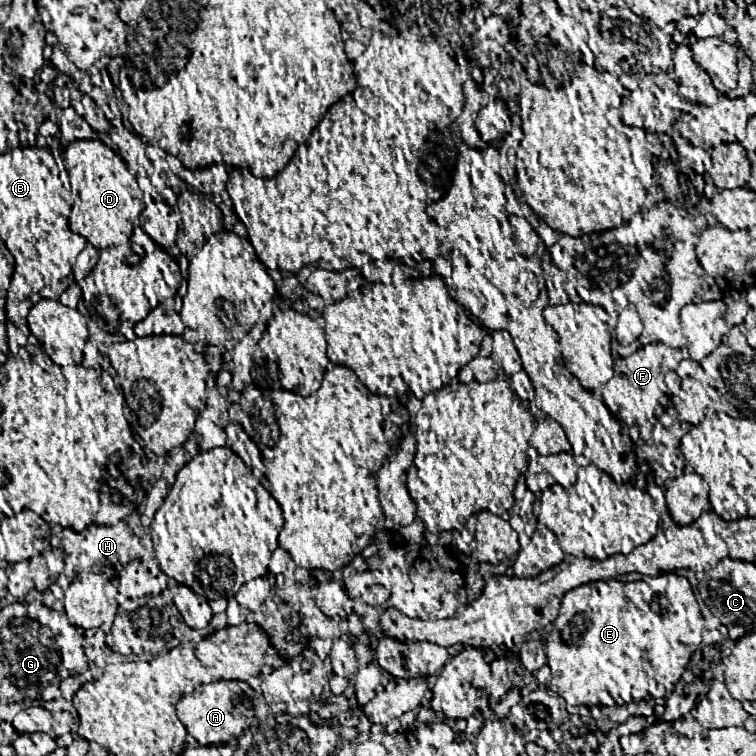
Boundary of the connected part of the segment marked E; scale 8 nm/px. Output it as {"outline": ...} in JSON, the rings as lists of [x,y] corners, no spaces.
{"outline":[[[669,572],[635,582],[581,584],[561,598],[559,616],[545,642],[551,686],[571,706],[613,706],[661,698],[679,684],[701,634],[703,616],[685,576]]]}

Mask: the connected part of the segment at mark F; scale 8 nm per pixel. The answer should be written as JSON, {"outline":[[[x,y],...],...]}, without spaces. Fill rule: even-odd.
{"outline":[[[647,344],[627,358],[615,358],[615,376],[599,388],[605,406],[627,426],[643,426],[655,412],[663,392],[663,376],[683,360],[681,350],[673,350],[667,344]]]}

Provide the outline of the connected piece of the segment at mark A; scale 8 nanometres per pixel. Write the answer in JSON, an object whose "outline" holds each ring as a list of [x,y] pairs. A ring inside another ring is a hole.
{"outline":[[[215,680],[201,684],[193,692],[183,694],[177,702],[177,716],[181,724],[185,726],[189,738],[201,746],[225,744],[241,738],[253,720],[263,720],[267,716],[267,710],[269,706],[263,696],[241,680]]]}

